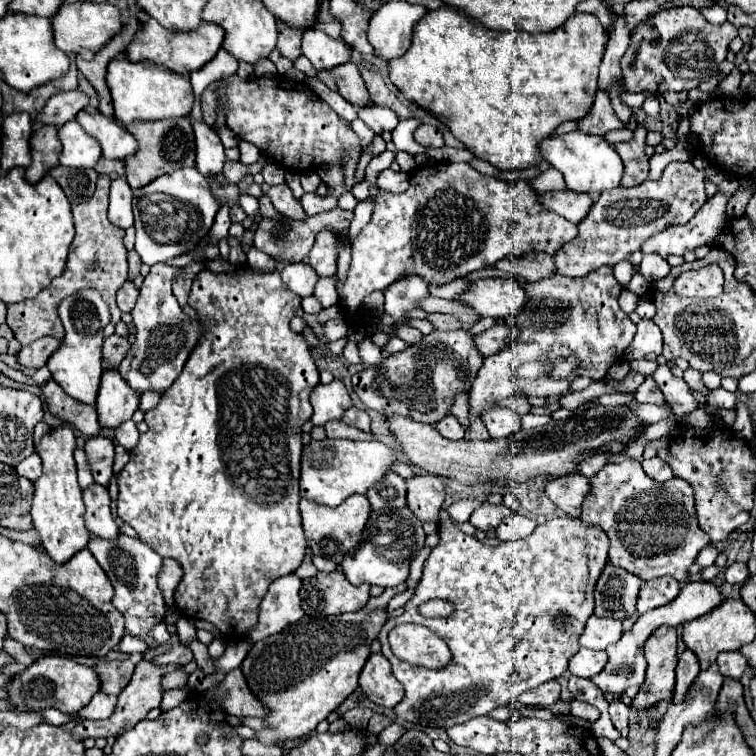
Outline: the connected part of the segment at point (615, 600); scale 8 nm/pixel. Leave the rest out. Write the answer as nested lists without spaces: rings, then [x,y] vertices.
[[[607,565],[595,589],[595,615],[613,619],[635,615],[641,583],[643,581],[637,575],[627,573],[625,569],[617,569],[615,565]]]

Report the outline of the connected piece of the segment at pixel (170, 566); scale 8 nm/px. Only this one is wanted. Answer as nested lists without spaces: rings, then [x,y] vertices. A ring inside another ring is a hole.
[[[163,559],[163,565],[161,565],[161,571],[159,571],[159,589],[165,597],[165,603],[167,605],[173,605],[173,591],[175,587],[179,585],[181,577],[183,577],[183,571],[181,571],[181,565],[177,565],[175,559]]]

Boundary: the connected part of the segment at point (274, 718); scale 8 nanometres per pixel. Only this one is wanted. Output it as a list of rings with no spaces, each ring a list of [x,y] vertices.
[[[387,609],[343,613],[333,617],[303,617],[281,633],[257,641],[245,661],[243,675],[251,691],[267,705],[271,715],[265,723],[273,729],[259,733],[259,741],[275,745],[279,739],[295,739],[315,731],[315,727],[335,711],[355,689],[359,673],[371,653],[371,643],[387,621]]]

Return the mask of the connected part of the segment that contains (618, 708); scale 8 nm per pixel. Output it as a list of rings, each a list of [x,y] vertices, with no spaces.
[[[611,701],[609,703],[609,717],[615,725],[615,729],[627,737],[629,735],[629,707],[623,701]]]

